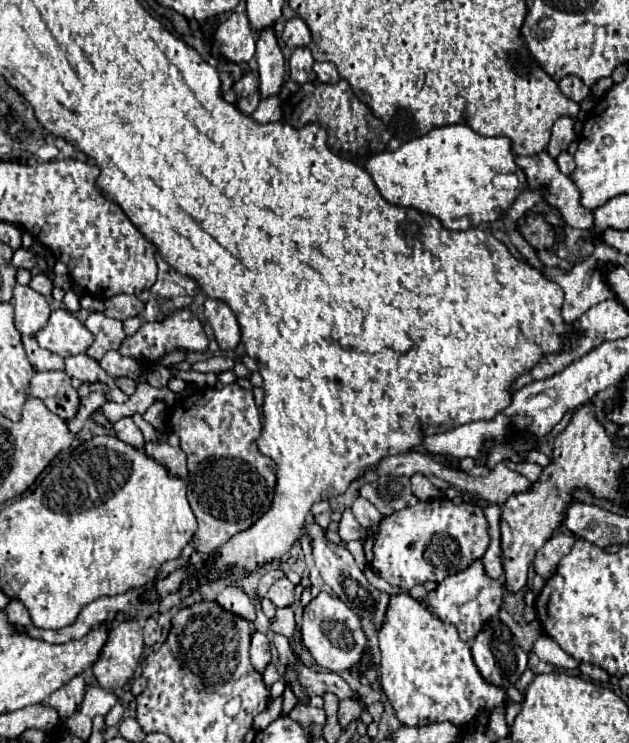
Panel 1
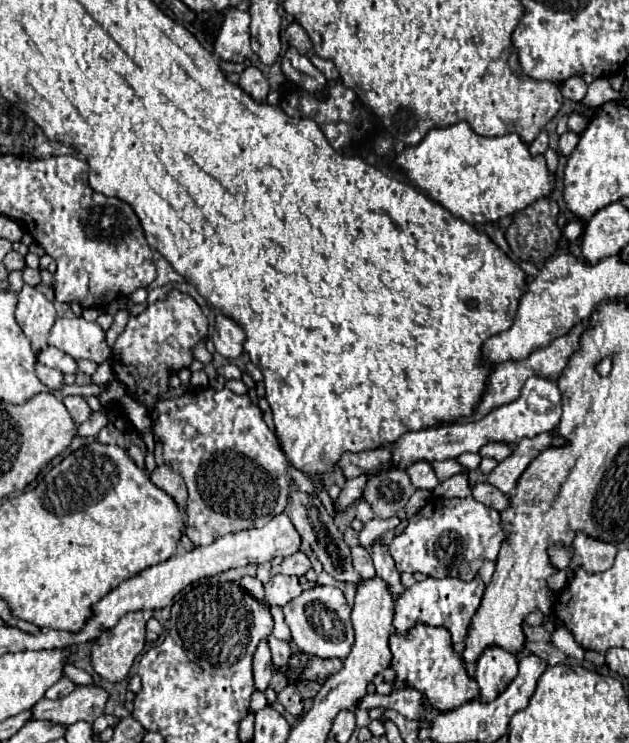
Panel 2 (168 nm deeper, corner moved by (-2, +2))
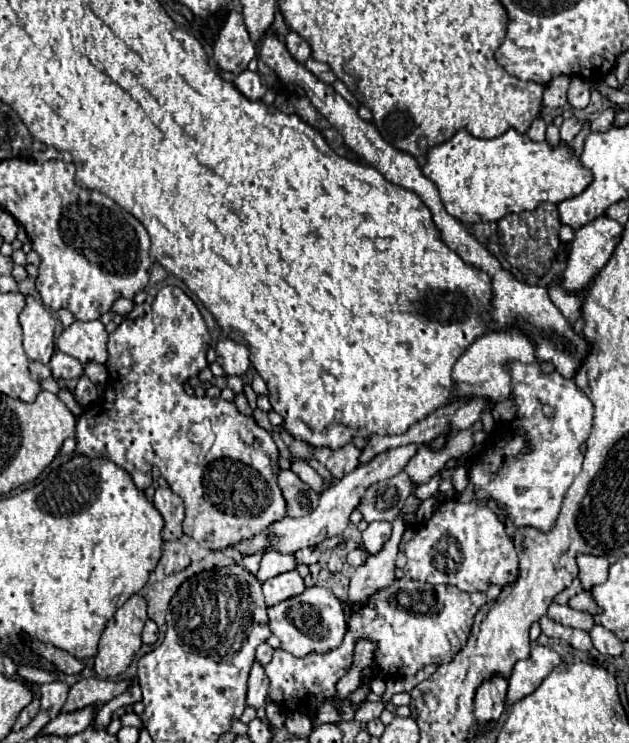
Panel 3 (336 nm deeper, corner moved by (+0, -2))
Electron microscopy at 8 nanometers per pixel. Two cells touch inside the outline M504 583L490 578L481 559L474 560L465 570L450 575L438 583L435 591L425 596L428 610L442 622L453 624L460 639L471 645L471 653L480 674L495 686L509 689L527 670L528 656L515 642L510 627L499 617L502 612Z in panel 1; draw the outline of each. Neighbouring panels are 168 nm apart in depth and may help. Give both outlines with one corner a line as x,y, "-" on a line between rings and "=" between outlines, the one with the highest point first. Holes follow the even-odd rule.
481,559
474,560
465,570
450,575
438,583
435,591
425,596
428,610
442,622
453,624
459,632
460,639
466,643
474,640
484,622
502,612
504,583
501,579
490,578
484,570
=
498,614
484,622
470,645
473,660
478,670
480,670
480,674
495,686
509,689
509,686
515,684
522,673
527,670
527,652
524,652
519,643
515,642
510,627
505,624
505,621

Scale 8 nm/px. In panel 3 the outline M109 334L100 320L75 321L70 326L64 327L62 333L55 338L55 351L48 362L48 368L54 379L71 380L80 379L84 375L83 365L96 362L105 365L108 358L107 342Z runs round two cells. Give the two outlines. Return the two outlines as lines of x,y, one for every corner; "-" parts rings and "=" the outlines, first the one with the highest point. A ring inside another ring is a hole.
100,320
75,321
55,338
55,351
76,358
83,365
88,362
105,365
108,337
=
54,351
47,366
50,368
54,379
67,381
71,378
80,379
80,376
84,375
83,364
80,364
76,358
64,354
64,352

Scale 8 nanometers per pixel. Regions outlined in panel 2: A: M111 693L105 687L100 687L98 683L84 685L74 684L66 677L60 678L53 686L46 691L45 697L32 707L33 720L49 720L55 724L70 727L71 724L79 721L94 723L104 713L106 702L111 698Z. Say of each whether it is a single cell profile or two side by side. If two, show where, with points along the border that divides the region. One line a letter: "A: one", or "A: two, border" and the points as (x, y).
A: two, border (77, 685), (62, 697), (57, 699), (45, 698)

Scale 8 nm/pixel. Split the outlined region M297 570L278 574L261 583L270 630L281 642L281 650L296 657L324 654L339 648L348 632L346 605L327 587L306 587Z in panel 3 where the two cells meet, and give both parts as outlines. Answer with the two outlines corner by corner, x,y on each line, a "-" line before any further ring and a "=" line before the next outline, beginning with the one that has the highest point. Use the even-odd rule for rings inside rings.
297,570
278,574
274,578
261,583
261,590
264,595
265,604
267,607
275,606
279,602
288,600
302,594
305,590
303,578
=
306,587
302,594
267,607
267,613
270,630
280,639
281,650
296,657
324,654
339,648
348,632
346,605
327,587

